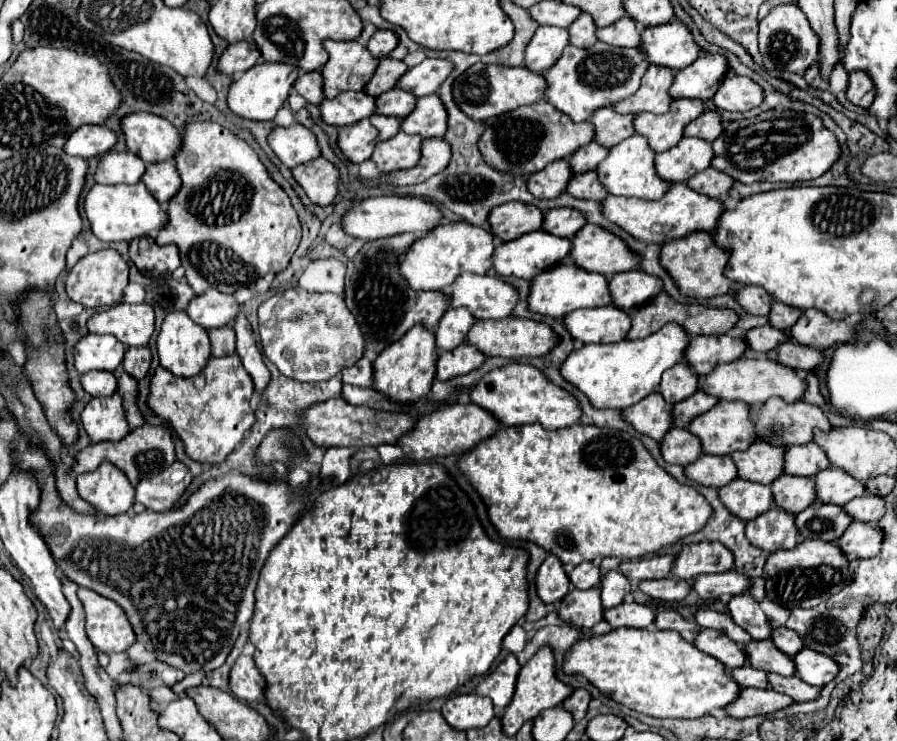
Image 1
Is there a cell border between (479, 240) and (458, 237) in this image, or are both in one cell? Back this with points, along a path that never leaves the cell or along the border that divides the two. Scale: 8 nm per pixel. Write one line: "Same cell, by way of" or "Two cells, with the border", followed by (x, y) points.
Same cell, by way of (469, 237)

